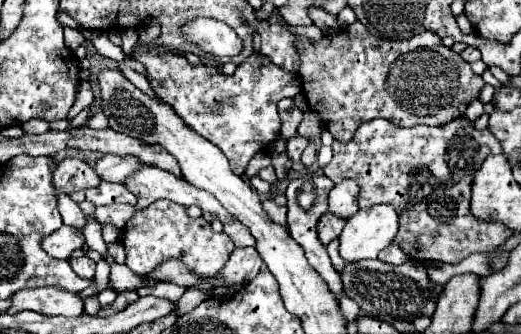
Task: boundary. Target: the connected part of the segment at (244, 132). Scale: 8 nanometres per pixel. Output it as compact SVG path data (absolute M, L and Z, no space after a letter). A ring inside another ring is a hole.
M254 44L254 56L250 56L244 64L240 64L236 68L236 72L232 76L224 76L220 72L216 72L216 68L212 66L190 66L188 60L180 54L168 52L164 48L148 48L148 52L134 52L132 58L140 60L150 76L150 86L156 90L156 94L170 104L178 116L182 116L182 120L194 130L198 132L202 138L210 140L212 144L216 144L224 156L230 160L230 168L234 174L242 176L244 168L248 164L248 160L260 152L262 148L266 150L270 146L270 142L274 142L278 138L280 132L280 118L276 112L276 104L282 98L294 98L300 92L300 78L296 78L294 74L276 68L274 64L270 66L258 66L258 44Z

